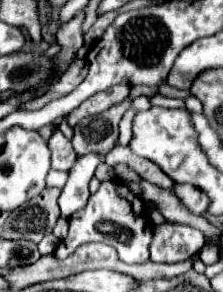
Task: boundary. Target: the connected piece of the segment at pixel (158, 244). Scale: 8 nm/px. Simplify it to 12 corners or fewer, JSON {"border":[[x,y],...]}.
{"border":[[165,222],[157,226],[151,260],[183,262],[205,244],[203,232]]}

